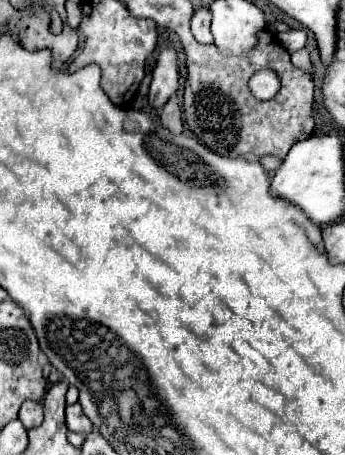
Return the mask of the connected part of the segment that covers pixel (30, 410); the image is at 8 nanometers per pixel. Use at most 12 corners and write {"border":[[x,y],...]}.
{"border":[[23,402],[19,420],[25,428],[43,422],[43,404]]}

